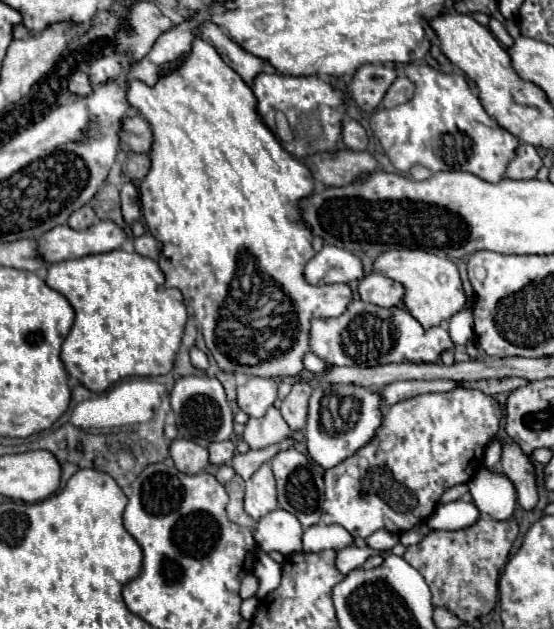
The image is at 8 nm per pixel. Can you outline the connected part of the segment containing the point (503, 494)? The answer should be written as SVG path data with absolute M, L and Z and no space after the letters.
M482 467L468 481L468 487L480 513L486 513L496 521L512 517L516 509L516 487L506 475Z

